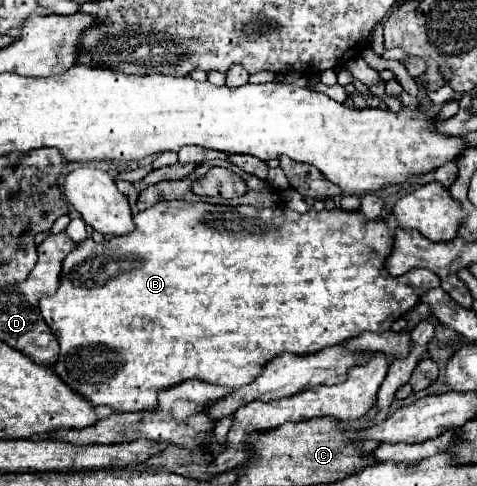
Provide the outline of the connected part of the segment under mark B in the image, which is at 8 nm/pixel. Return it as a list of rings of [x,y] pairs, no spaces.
[[[161,200],[159,204],[135,214],[133,222],[137,228],[119,238],[105,240],[101,244],[93,242],[91,238],[85,238],[79,242],[69,256],[63,262],[61,268],[61,280],[55,294],[43,294],[39,298],[39,312],[47,326],[53,330],[55,338],[59,340],[59,358],[51,366],[53,372],[77,394],[81,394],[85,400],[89,400],[93,406],[111,406],[113,410],[121,412],[139,412],[139,410],[151,410],[157,406],[157,390],[175,386],[189,378],[199,378],[207,384],[215,386],[227,386],[227,388],[241,388],[243,384],[249,384],[255,380],[255,376],[261,372],[263,364],[267,364],[273,356],[281,352],[291,354],[311,354],[319,352],[327,346],[341,344],[343,340],[357,336],[365,330],[371,332],[385,332],[389,330],[391,322],[411,310],[419,296],[435,286],[439,286],[439,276],[431,270],[417,268],[409,270],[403,276],[395,278],[385,272],[383,258],[391,250],[393,230],[389,230],[383,220],[367,220],[361,212],[343,212],[339,208],[335,210],[321,210],[315,212],[313,208],[305,214],[289,212],[287,216],[277,216],[275,210],[265,208],[253,208],[253,206],[217,206],[217,204],[205,204],[205,202],[183,202],[183,200]]]

